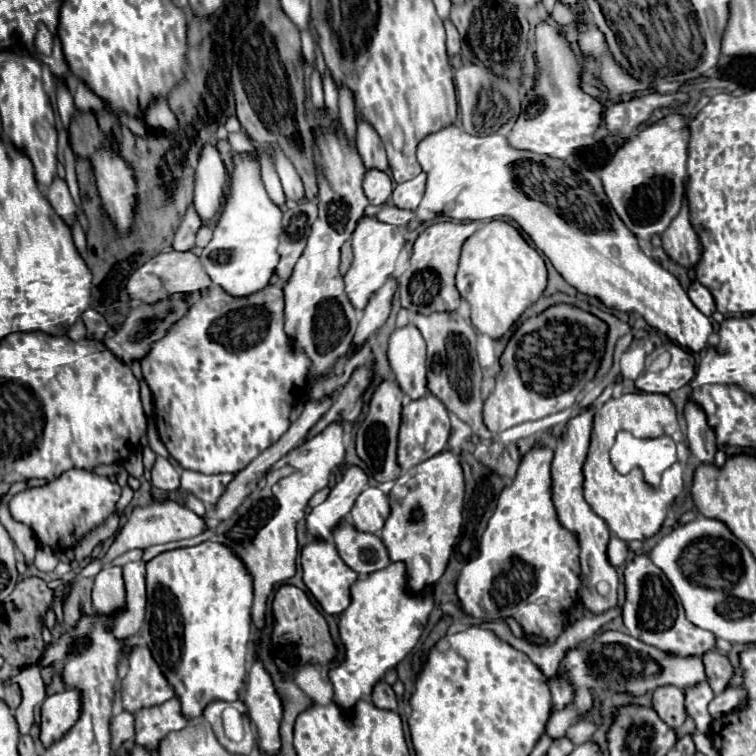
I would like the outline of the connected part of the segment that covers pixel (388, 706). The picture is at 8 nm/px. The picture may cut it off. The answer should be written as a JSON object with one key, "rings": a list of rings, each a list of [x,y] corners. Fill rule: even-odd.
{"rings":[[[379,680],[379,682],[373,686],[371,700],[373,700],[373,704],[375,704],[377,708],[383,708],[383,710],[397,710],[397,700],[395,700],[393,688],[391,688],[385,680]]]}

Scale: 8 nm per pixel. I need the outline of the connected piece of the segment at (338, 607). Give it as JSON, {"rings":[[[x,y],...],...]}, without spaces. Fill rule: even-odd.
{"rings":[[[311,540],[303,550],[301,550],[301,564],[303,564],[303,582],[309,588],[309,592],[317,598],[321,608],[329,614],[341,614],[349,602],[351,594],[349,588],[357,580],[357,572],[353,572],[339,556],[335,544],[331,540]]]}

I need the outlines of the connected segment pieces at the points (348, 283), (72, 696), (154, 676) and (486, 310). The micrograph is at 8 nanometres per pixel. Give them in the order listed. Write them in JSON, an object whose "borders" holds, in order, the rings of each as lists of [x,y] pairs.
{"borders":[[[[361,216],[355,230],[353,230],[351,244],[353,244],[355,258],[353,258],[349,272],[345,274],[345,292],[351,300],[351,304],[357,310],[363,310],[369,302],[369,296],[373,292],[377,292],[385,284],[385,280],[393,274],[395,260],[405,244],[405,238],[395,226],[385,224],[385,222],[377,220],[375,216]]],[[[65,690],[45,698],[41,708],[41,734],[39,740],[47,748],[57,742],[79,718],[81,700],[77,690]]],[[[139,644],[129,654],[129,668],[121,680],[123,710],[135,714],[141,708],[157,706],[173,698],[173,688],[165,680],[159,664],[153,660],[149,648]]],[[[491,220],[465,240],[457,270],[457,288],[469,300],[471,322],[479,332],[501,338],[543,294],[545,286],[547,268],[543,258],[509,222]]]]}

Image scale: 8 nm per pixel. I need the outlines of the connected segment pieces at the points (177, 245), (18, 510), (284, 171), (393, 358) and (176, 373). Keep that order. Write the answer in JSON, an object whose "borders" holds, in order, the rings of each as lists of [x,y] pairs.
{"borders":[[[[189,204],[187,208],[187,214],[183,216],[183,222],[179,224],[177,232],[175,232],[175,240],[173,240],[173,248],[175,250],[191,250],[193,244],[195,244],[195,234],[201,226],[201,218],[197,216],[197,210],[193,208],[193,204]]],[[[73,468],[59,478],[47,482],[45,486],[27,488],[15,494],[9,502],[9,512],[13,520],[27,524],[33,530],[39,544],[51,546],[53,550],[61,552],[73,548],[87,532],[91,532],[105,518],[109,518],[115,512],[119,496],[119,484],[111,482],[105,476],[97,476],[91,470]]],[[[277,148],[275,150],[275,168],[279,172],[279,178],[281,178],[281,186],[283,186],[283,192],[289,200],[303,200],[305,198],[305,192],[303,192],[303,184],[301,184],[301,178],[297,174],[297,170],[293,168],[291,160]]],[[[407,324],[397,328],[389,338],[389,364],[399,388],[413,400],[427,392],[427,364],[425,364],[425,340],[421,332]]],[[[213,284],[203,296],[191,300],[189,312],[149,348],[149,356],[141,360],[141,368],[153,394],[157,432],[169,454],[181,468],[223,474],[239,472],[285,434],[285,428],[289,428],[289,412],[301,398],[303,386],[307,394],[311,360],[285,334],[281,286],[269,284],[253,296],[229,296]]]]}

